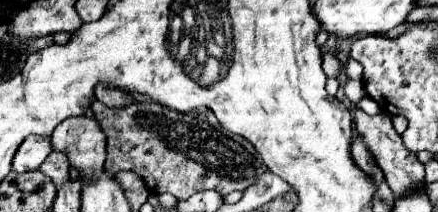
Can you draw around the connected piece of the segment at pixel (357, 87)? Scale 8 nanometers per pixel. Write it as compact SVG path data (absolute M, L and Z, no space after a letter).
M349 79L344 88L345 96L354 104L357 104L366 96L364 84L362 81Z

